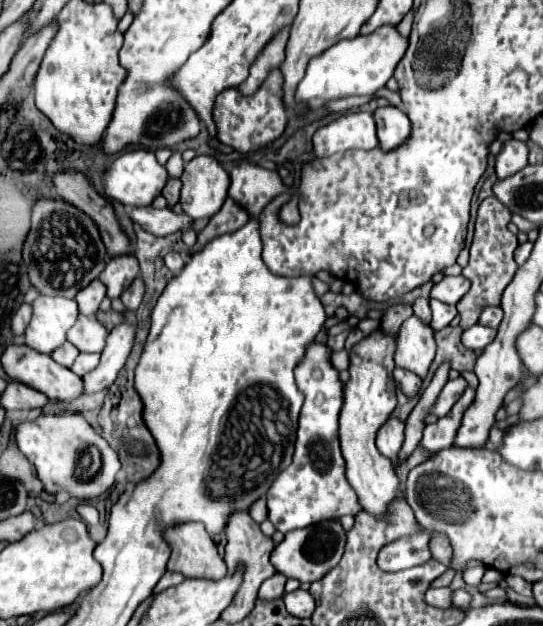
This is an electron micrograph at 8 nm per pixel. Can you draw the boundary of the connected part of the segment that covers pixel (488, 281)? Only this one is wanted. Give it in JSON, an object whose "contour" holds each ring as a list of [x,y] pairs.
{"contour":[[[490,196],[480,202],[478,218],[476,218],[476,232],[474,232],[474,240],[470,246],[470,262],[462,270],[462,274],[472,282],[470,290],[458,302],[462,328],[474,326],[478,322],[480,310],[484,306],[500,306],[502,292],[512,282],[512,278],[518,270],[518,266],[514,262],[514,250],[518,246],[518,240],[508,230],[508,226],[506,226],[508,222],[510,222],[510,210],[496,196]]]}

